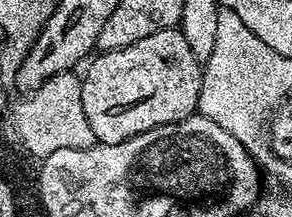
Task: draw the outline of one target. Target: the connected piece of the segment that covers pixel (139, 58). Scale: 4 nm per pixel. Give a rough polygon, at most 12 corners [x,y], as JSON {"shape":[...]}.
{"shape":[[178,27],[80,77],[95,142],[195,116],[203,66]]}

